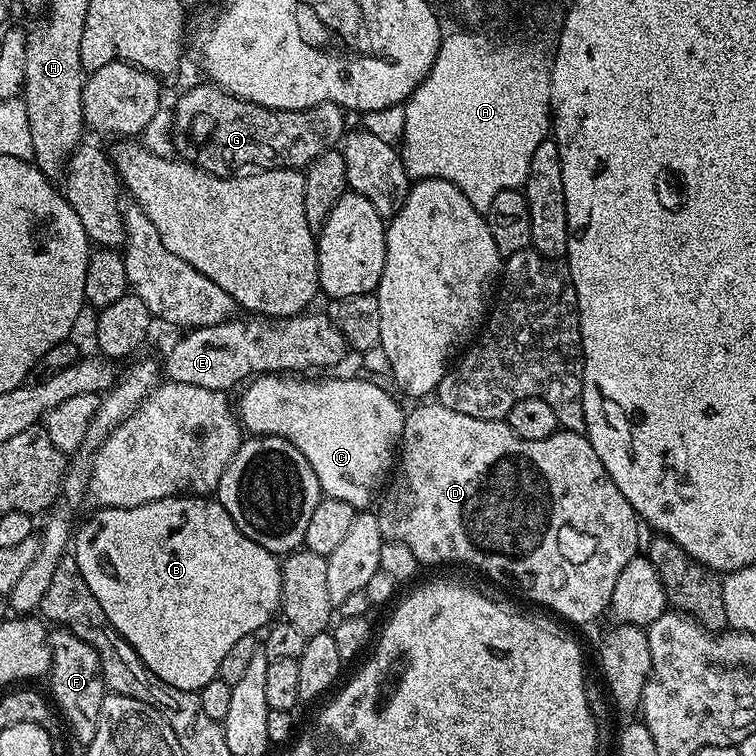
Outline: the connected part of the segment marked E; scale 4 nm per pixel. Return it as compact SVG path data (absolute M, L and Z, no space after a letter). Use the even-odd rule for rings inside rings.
M323 311L280 318L273 322L268 318L248 318L243 324L240 318L233 318L214 326L202 326L185 331L184 336L162 360L162 372L171 383L186 386L202 386L202 390L228 392L235 384L243 385L257 376L269 374L298 374L306 368L332 368L344 352L349 351L342 330Z

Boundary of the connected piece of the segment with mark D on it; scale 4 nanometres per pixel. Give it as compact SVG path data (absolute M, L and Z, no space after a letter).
M420 402L417 404L420 405L413 412L409 411L404 417L404 433L400 439L398 463L395 465L394 475L391 477L390 483L383 493L383 496L385 495L384 501L382 501L382 496L382 499L379 501L379 504L381 503L380 508L378 504L378 507L375 509L378 526L382 526L382 534L385 540L402 542L402 546L410 546L410 550L414 553L414 558L418 558L421 565L424 566L428 566L428 564L465 564L466 567L473 568L474 571L481 572L484 576L489 576L496 584L505 584L508 588L517 588L526 599L533 600L534 603L541 604L542 607L549 608L552 612L557 612L562 619L569 620L572 624L588 624L591 620L598 619L603 612L607 613L612 602L614 585L618 583L618 574L622 574L622 569L625 568L626 562L630 562L638 555L639 548L636 547L640 544L640 528L642 529L642 524L635 510L630 506L630 502L626 502L626 494L622 494L622 490L618 490L618 486L614 486L614 478L610 478L610 474L606 474L606 466L602 466L602 458L598 458L598 454L594 454L594 446L590 446L587 435L583 432L558 430L554 434L550 434L550 438L541 438L539 442L530 442L526 438L518 438L518 434L514 434L514 430L510 430L510 426L504 420L470 418L470 414L458 414L458 410L450 410L450 406L442 406L438 402Z

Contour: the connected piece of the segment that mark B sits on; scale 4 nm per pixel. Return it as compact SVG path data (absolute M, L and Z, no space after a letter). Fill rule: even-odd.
M181 494L133 508L102 508L93 511L93 516L81 528L79 525L74 536L74 555L78 562L78 570L82 570L82 578L86 578L86 586L90 586L90 594L98 598L98 606L106 610L108 621L120 631L124 641L136 651L138 658L152 675L171 688L195 693L199 693L200 688L206 686L206 682L217 679L216 671L222 658L226 658L230 646L234 646L238 638L259 633L265 626L273 623L272 615L275 612L277 615L281 611L280 599L282 598L282 574L280 573L282 564L277 553L265 552L262 546L249 542L243 536L242 530L238 530L238 526L232 523L230 514L224 512L224 507L219 502L211 502L212 504L208 502L210 502L208 496Z

